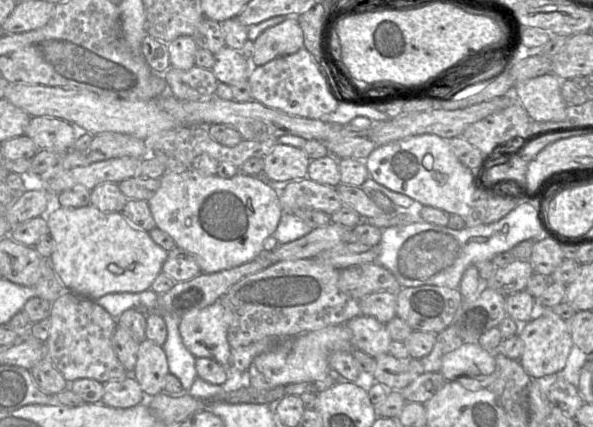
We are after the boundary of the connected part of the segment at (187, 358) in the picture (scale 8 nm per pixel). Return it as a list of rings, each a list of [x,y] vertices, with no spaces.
[[[159,311],[166,327],[167,338],[162,348],[167,356],[169,372],[182,383],[184,392],[188,392],[198,377],[195,362],[196,357],[185,347],[179,332],[179,317],[169,312]]]

